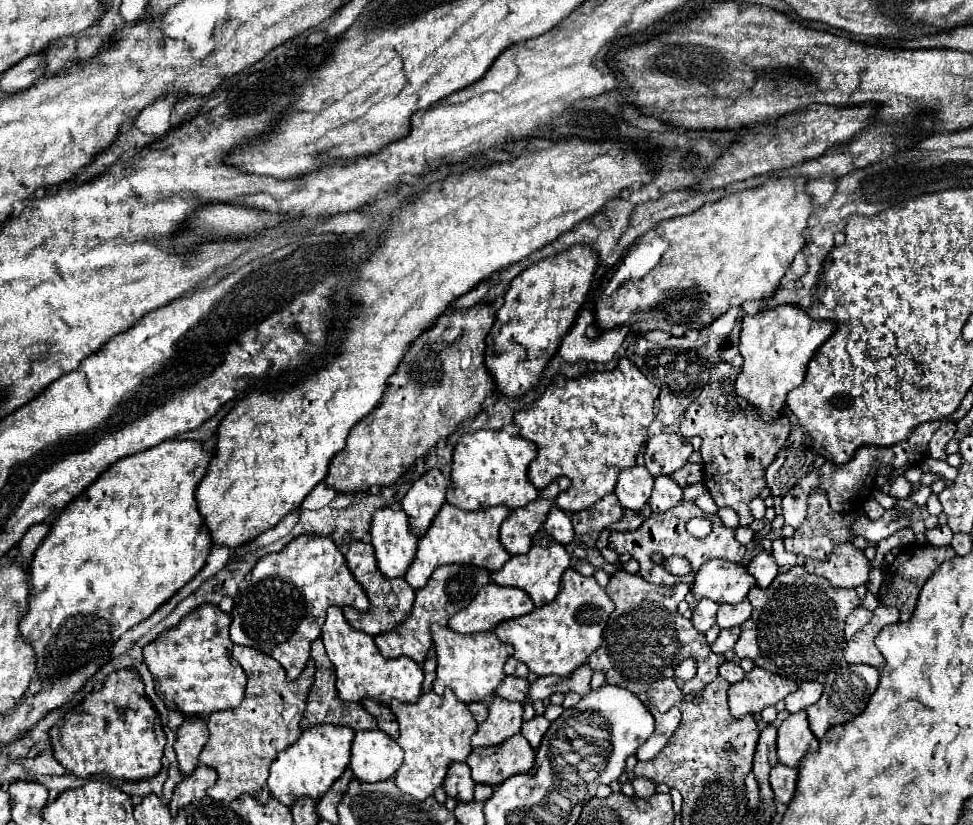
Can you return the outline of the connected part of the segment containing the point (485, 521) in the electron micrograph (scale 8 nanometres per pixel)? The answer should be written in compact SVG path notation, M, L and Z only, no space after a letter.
M445 503L435 515L427 533L419 539L417 555L407 567L405 581L417 591L427 585L431 573L437 567L449 565L449 563L477 565L487 571L499 571L499 567L503 567L503 563L507 563L507 559L511 557L501 547L501 541L499 541L499 527L507 519L507 515L509 515L509 509L503 505L489 507L483 511L463 511L451 503Z

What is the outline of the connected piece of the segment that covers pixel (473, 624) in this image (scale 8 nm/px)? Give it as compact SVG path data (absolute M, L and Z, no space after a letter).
M489 583L481 587L475 599L449 619L449 627L457 633L491 631L495 625L507 619L527 615L535 605L517 587L501 587Z

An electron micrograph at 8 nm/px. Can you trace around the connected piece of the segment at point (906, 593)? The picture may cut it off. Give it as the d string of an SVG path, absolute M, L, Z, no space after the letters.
M919 543L919 545L909 545L905 547L891 565L883 567L883 583L881 583L881 591L879 591L879 601L885 605L893 605L899 609L901 613L901 621L907 621L913 615L917 597L921 587L925 585L925 581L929 579L929 575L947 559L951 559L955 555L955 551L947 545L947 547L933 547L929 543Z

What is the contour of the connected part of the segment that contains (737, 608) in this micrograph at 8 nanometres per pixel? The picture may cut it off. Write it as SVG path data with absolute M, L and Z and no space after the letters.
M745 599L737 605L721 605L717 611L717 625L723 629L737 627L751 617L751 603Z

